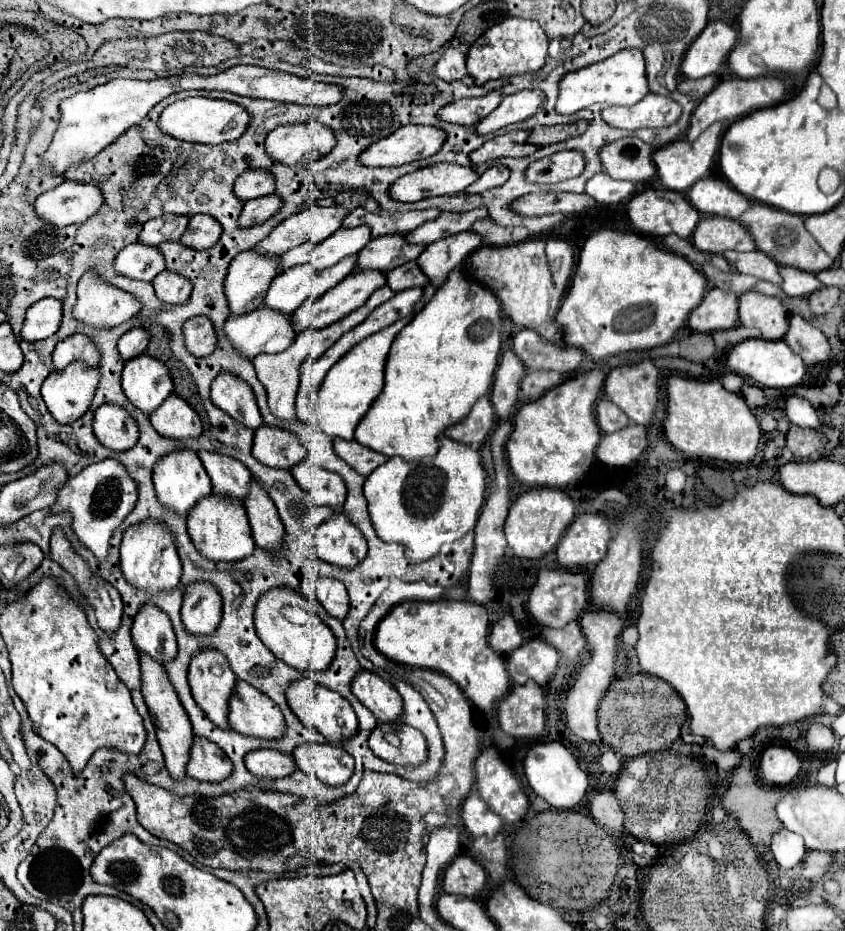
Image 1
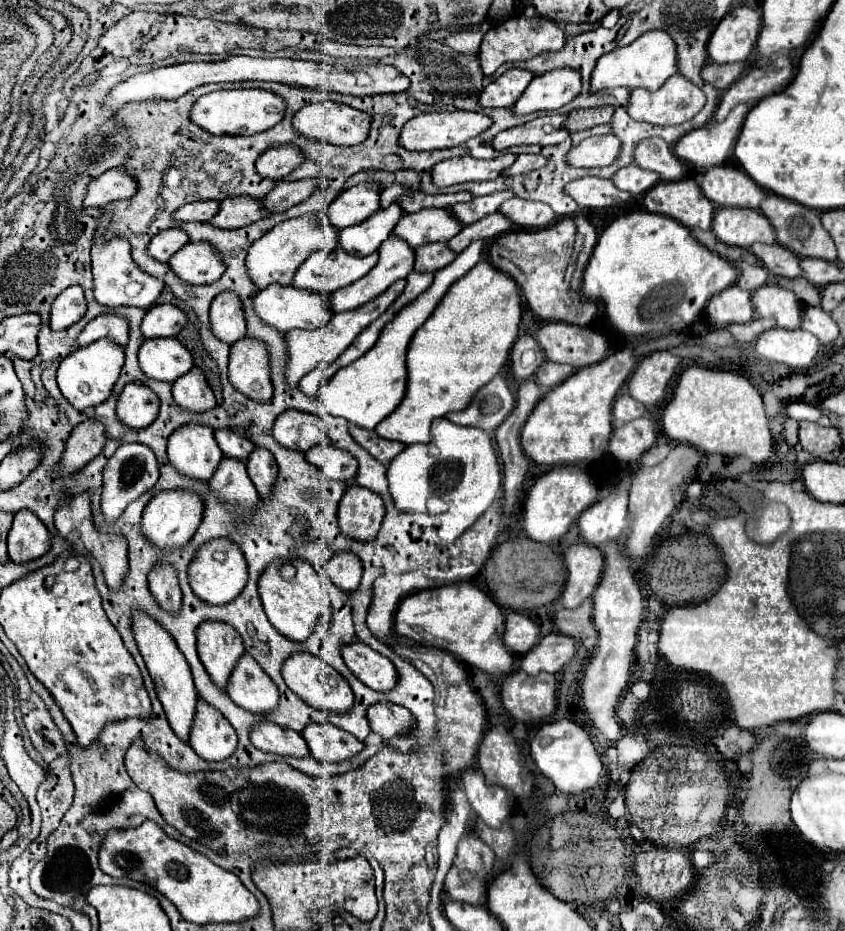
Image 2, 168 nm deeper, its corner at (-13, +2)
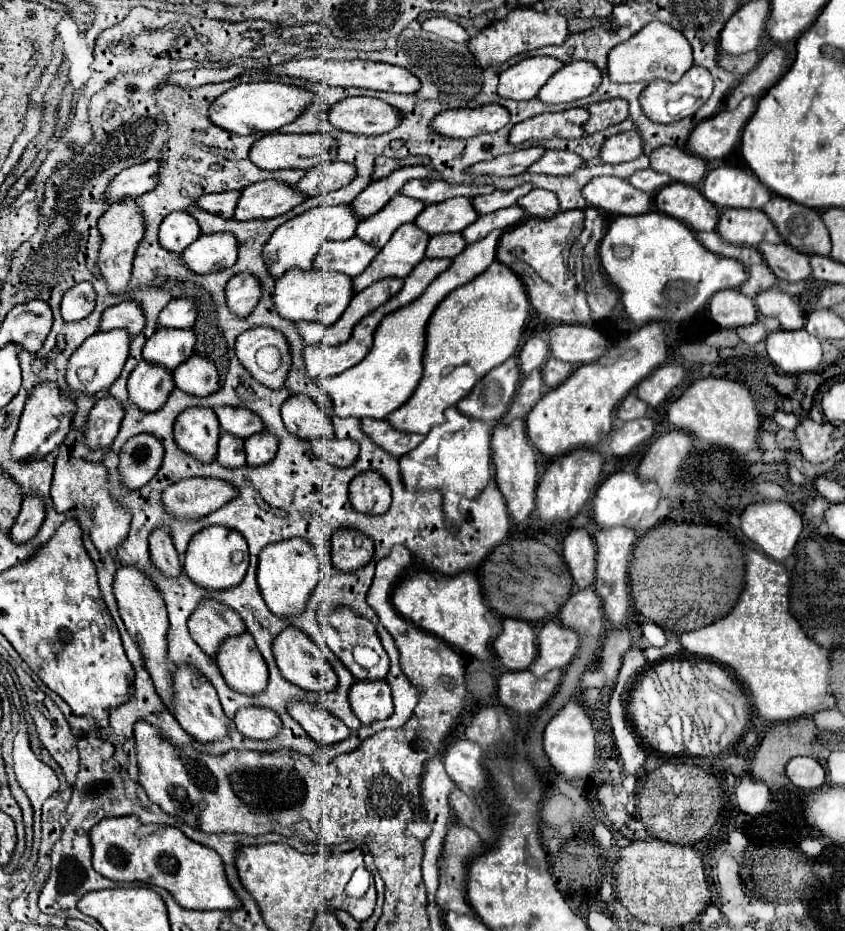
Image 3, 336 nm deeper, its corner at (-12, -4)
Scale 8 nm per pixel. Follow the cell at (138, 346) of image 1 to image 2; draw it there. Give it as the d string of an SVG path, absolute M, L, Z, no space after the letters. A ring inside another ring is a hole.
M157 304L147 310L141 330L145 338L169 338L177 336L185 324L187 316L181 308L173 304Z

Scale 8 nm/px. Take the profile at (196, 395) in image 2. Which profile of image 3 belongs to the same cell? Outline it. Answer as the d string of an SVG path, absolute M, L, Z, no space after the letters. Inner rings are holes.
M192 354L176 372L172 372L174 384L178 390L188 392L190 396L210 396L218 390L218 372L216 366L198 354Z

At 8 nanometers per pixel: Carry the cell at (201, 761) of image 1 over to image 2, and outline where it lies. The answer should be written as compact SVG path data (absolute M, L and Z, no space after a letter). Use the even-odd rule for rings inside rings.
M197 698L189 744L205 760L223 760L237 748L237 734L227 718L203 698Z

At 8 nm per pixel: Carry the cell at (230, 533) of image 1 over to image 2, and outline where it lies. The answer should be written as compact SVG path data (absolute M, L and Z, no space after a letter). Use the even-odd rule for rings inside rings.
M223 456L209 484L239 518L247 518L249 510L259 500L259 494L245 470L245 462L239 462L237 458Z

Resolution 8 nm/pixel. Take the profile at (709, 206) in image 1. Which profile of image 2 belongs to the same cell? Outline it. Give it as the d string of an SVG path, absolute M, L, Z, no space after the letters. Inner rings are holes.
M715 166L701 176L701 190L715 206L757 210L767 192L739 166Z

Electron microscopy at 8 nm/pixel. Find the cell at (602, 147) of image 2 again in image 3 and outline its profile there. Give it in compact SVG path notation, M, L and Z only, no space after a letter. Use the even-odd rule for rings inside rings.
M628 130L616 136L610 136L600 148L600 160L604 164L620 164L634 160L642 154L642 140L636 130Z

